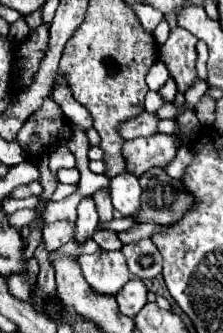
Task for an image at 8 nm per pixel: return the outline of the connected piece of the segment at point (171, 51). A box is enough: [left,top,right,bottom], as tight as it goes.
[160,28,198,92]

